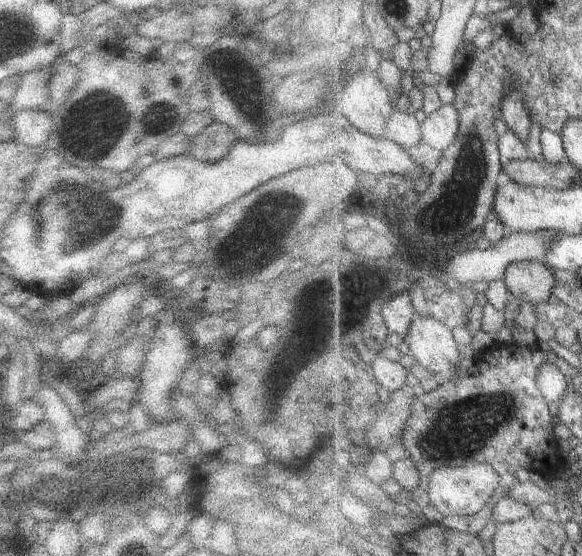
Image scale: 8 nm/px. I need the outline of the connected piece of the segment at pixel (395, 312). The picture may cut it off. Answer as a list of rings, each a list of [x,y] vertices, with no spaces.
[[[411,291],[396,294],[383,305],[383,316],[392,333],[402,333],[407,337],[410,326],[417,317]]]

